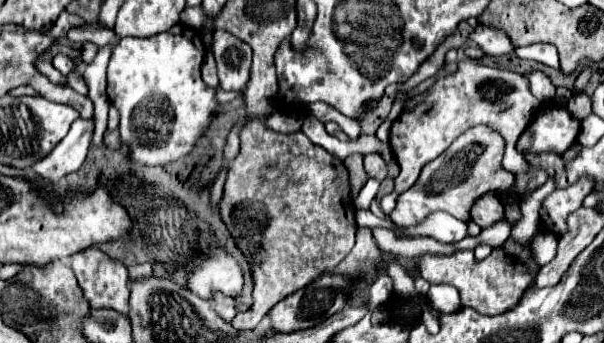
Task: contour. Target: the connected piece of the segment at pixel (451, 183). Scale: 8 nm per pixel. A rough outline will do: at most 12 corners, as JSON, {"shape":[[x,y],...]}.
{"shape":[[470,128],[398,196],[390,220],[468,220],[472,202],[514,194],[504,140]]}

